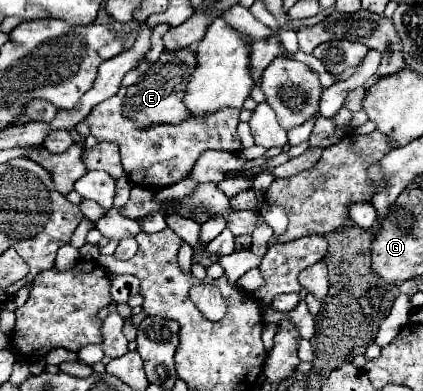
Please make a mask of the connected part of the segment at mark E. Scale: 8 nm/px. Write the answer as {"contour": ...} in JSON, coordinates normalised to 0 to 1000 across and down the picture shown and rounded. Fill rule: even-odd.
{"contour":[[[423,125],[409,136],[385,130],[376,156],[362,161],[348,187],[329,192],[329,202],[300,223],[296,243],[296,294],[324,315],[324,325],[357,325],[362,315],[400,315],[418,320],[447,299],[442,274],[433,269],[437,223],[447,197],[461,182],[461,136],[452,125]]]}

